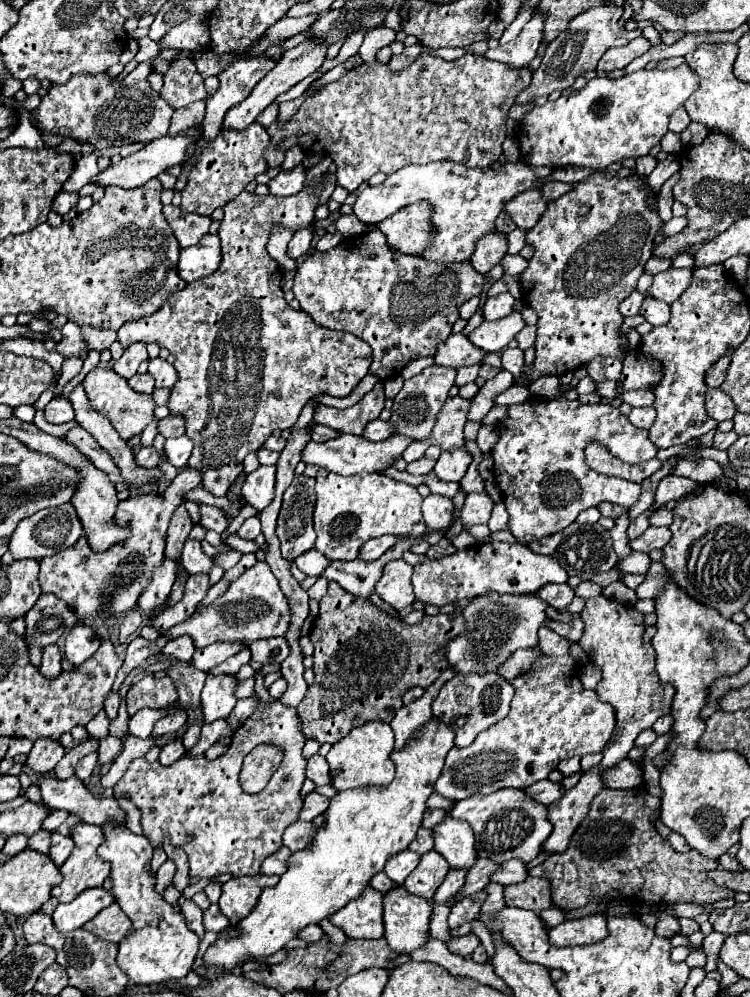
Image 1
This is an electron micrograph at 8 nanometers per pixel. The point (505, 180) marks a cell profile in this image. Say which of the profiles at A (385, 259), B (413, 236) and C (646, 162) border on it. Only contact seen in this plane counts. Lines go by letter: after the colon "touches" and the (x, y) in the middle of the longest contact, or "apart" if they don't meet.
A: touches (443, 263)
B: touches (431, 218)
C: apart

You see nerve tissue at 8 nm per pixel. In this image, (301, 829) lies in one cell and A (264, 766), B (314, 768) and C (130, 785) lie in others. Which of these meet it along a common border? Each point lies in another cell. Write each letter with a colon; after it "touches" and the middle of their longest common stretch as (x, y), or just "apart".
A: apart
B: apart
C: touches (285, 829)

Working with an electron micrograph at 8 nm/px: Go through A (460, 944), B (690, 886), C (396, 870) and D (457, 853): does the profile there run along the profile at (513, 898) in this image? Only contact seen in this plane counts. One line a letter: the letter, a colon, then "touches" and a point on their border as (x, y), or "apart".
A: apart
B: touches (548, 883)
C: apart
D: apart

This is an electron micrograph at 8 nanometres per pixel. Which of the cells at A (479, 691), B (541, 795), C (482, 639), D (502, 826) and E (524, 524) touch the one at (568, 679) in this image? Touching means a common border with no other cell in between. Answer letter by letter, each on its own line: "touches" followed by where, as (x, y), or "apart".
A: touches (497, 721)
B: touches (536, 782)
C: touches (538, 636)
D: touches (490, 792)
E: apart

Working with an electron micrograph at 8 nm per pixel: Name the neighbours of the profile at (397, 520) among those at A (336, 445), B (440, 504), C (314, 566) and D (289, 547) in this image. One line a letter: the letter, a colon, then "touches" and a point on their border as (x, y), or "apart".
A: touches (353, 474)
B: touches (421, 510)
C: touches (322, 553)
D: touches (312, 512)

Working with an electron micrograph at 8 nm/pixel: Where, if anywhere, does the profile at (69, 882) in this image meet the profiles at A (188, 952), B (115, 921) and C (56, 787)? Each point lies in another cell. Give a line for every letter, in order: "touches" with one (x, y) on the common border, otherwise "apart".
A: touches (99, 856)
B: apart
C: touches (91, 823)

